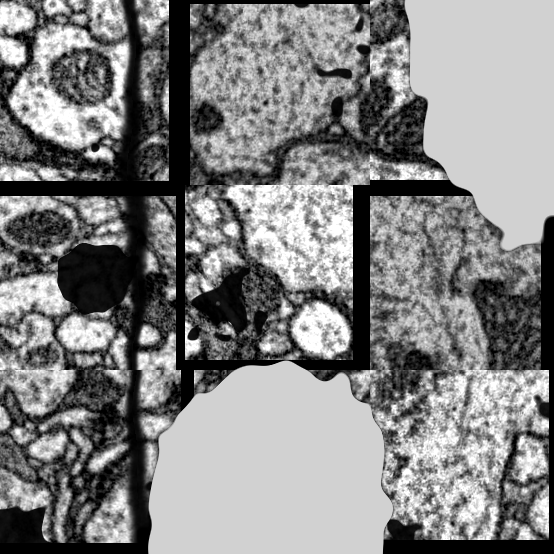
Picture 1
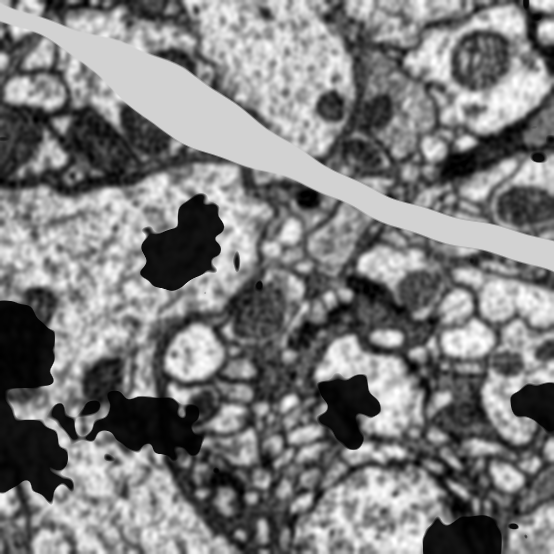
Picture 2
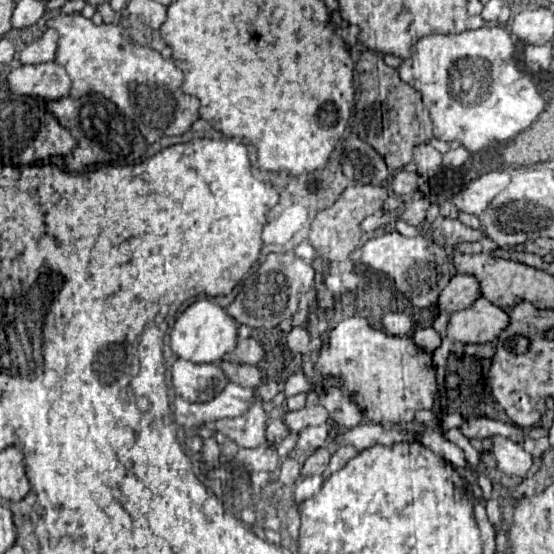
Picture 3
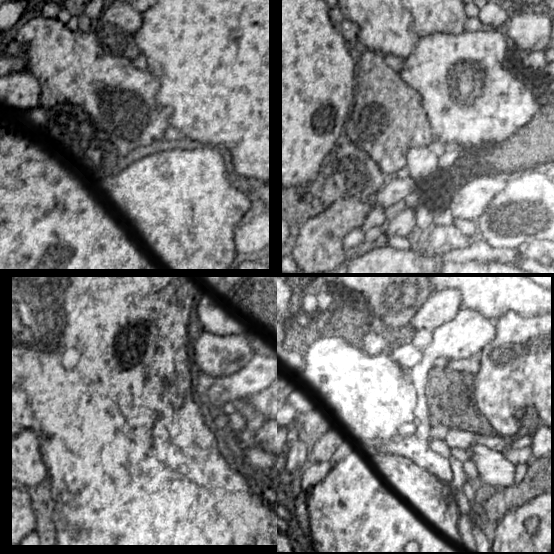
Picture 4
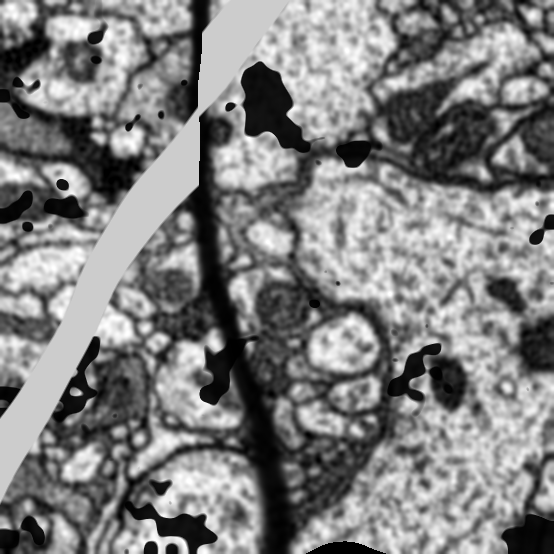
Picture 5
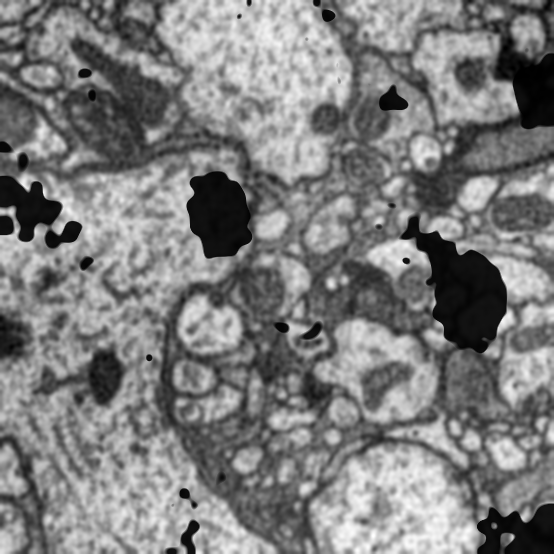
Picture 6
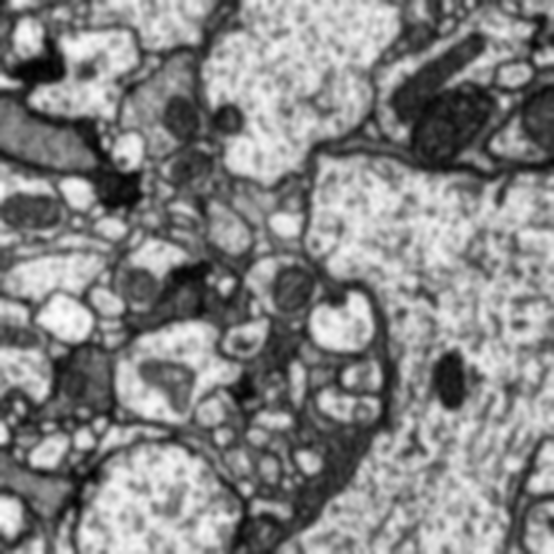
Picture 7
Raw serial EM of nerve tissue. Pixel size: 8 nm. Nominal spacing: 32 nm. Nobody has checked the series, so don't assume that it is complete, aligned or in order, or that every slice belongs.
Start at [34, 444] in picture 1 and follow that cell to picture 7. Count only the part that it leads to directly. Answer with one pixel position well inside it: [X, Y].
[46, 457]

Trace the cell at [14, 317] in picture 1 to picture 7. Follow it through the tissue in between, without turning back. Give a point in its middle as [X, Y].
[32, 281]

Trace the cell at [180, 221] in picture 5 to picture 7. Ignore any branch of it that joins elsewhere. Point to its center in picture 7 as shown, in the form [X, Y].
[150, 220]

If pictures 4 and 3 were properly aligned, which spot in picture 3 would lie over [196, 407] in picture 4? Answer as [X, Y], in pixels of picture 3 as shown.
[173, 429]

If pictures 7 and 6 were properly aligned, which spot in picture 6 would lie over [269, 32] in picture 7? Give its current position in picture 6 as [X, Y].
[284, 32]

